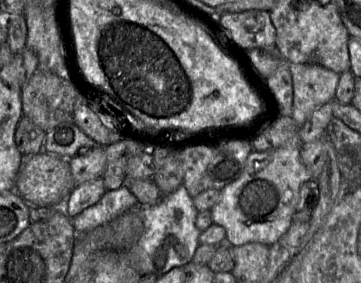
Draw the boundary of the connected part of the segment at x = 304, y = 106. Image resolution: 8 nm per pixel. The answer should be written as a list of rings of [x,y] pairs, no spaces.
[[[290,63],[293,84],[291,117],[301,128],[311,114],[335,100],[340,74],[317,64]]]

